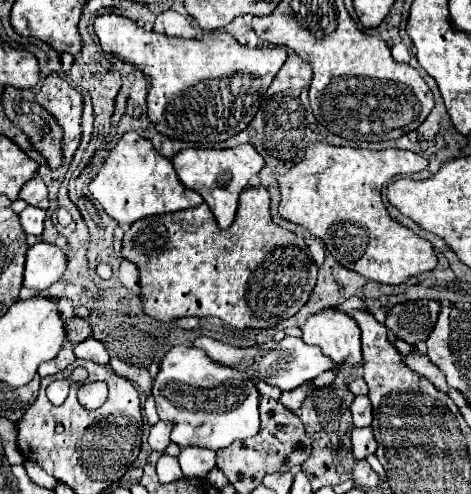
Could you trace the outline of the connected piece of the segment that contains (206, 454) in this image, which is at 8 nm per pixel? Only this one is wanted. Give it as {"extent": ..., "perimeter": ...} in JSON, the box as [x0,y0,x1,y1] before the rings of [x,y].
{"extent":[178,448,216,478],"perimeter":[[[184,448],[178,460],[186,478],[206,478],[208,472],[216,468],[216,452],[204,448]]]}

